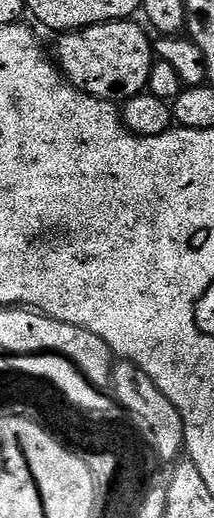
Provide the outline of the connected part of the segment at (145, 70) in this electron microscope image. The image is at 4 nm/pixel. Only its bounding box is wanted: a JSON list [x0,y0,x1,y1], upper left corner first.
[55,20,155,104]

